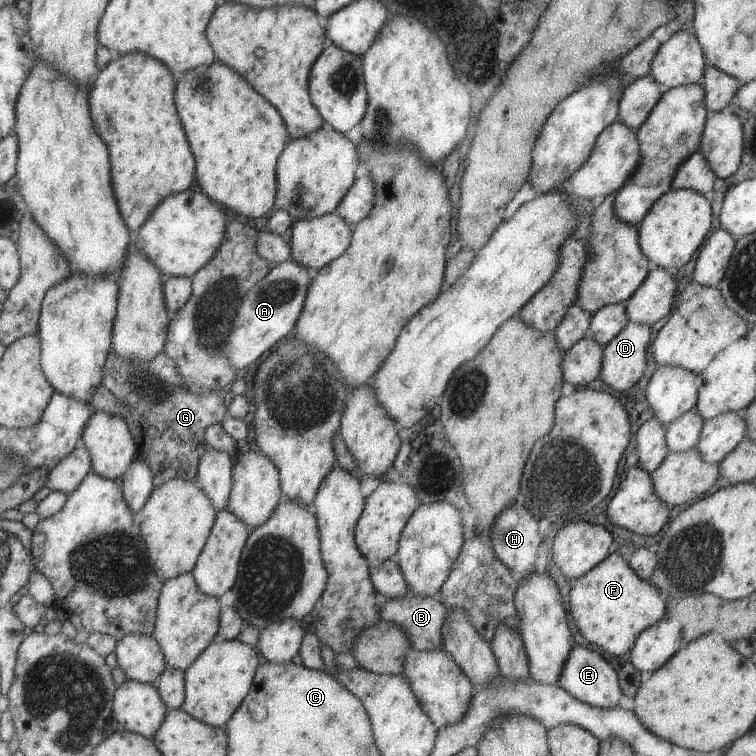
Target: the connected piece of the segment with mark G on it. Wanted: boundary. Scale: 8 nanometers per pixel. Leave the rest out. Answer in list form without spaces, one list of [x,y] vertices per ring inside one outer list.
[[[110,348],[102,364],[100,384],[120,402],[124,410],[124,421],[141,448],[136,457],[149,467],[154,488],[160,487],[165,481],[174,478],[195,482],[199,457],[208,448],[204,441],[205,429],[211,426],[211,423],[221,422],[227,415],[222,392],[211,391],[204,395],[189,392],[182,386],[177,372],[175,363],[167,356],[164,349],[161,349],[155,357],[149,360],[135,362],[117,357],[114,350]]]

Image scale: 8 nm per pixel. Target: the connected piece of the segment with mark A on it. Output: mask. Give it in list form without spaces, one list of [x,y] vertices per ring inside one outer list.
[[[266,229],[260,230],[254,245],[263,260],[276,266],[243,295],[230,322],[224,348],[227,349],[227,362],[239,373],[245,371],[248,364],[259,359],[265,350],[281,341],[295,326],[313,274],[308,268],[291,260],[289,243],[279,235],[271,234]]]

